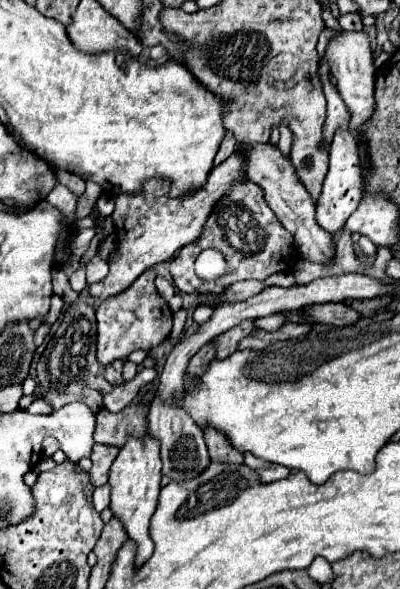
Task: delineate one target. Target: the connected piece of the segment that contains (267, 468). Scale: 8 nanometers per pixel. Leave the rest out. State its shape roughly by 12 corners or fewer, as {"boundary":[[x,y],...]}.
{"boundary":[[245,456],[245,464],[259,474],[259,480],[275,482],[291,474],[289,468]]}

